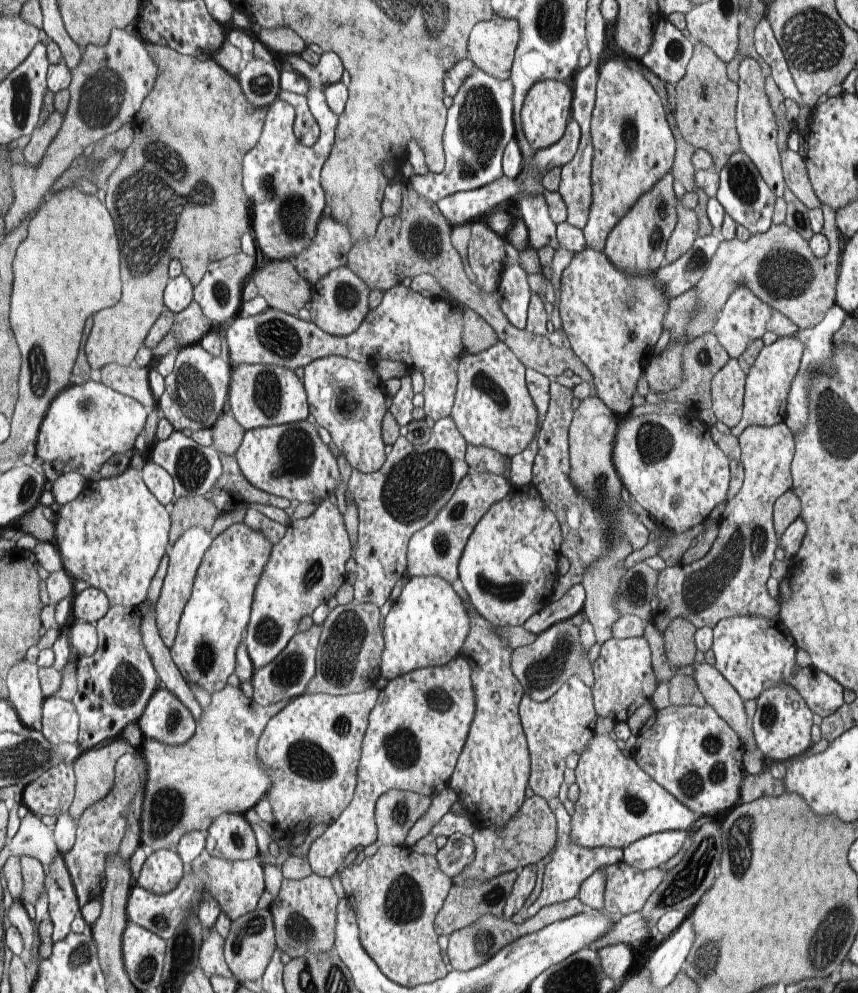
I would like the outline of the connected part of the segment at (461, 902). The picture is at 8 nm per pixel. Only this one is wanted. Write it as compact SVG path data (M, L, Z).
M510 871L506 874L500 874L500 876L496 876L488 882L476 884L476 886L458 886L458 884L454 884L448 895L448 902L444 904L440 916L436 919L435 928L440 936L443 934L444 936L450 936L452 932L470 926L472 922L476 922L480 916L486 916L486 914L492 914L498 916L498 918L503 916L503 910L518 875L519 871Z

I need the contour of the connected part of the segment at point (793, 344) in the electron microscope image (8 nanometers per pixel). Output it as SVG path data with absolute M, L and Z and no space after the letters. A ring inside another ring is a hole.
M794 337L778 338L770 346L763 345L752 368L745 378L745 393L743 396L743 414L736 426L731 428L734 436L751 425L771 427L776 423L784 423L787 418L787 399L791 392L791 385L801 366L804 344Z

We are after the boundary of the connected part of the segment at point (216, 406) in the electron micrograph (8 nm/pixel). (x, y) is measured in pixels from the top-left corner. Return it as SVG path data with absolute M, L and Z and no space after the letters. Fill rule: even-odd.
M200 343L184 346L176 356L172 372L165 378L164 394L157 398L164 418L180 432L211 429L218 422L220 412L224 410L230 391L231 371L230 363L225 362L220 355L208 354Z

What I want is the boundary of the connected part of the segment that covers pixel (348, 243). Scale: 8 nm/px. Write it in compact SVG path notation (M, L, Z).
M331 216L319 221L319 232L308 249L294 258L293 264L310 284L334 271L334 268L347 266L352 244L351 232Z

